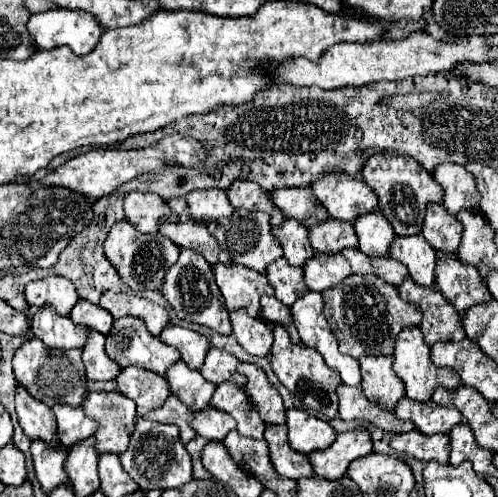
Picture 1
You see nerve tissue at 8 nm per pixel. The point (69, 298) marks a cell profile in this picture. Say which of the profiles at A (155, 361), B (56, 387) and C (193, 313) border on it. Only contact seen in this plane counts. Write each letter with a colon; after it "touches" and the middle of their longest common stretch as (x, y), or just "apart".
A: apart
B: apart
C: apart

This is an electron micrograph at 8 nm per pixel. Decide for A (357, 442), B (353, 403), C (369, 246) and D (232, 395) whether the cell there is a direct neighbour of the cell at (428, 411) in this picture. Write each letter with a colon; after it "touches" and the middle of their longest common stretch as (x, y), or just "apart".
A: apart
B: touches (403, 419)
C: apart
D: apart

